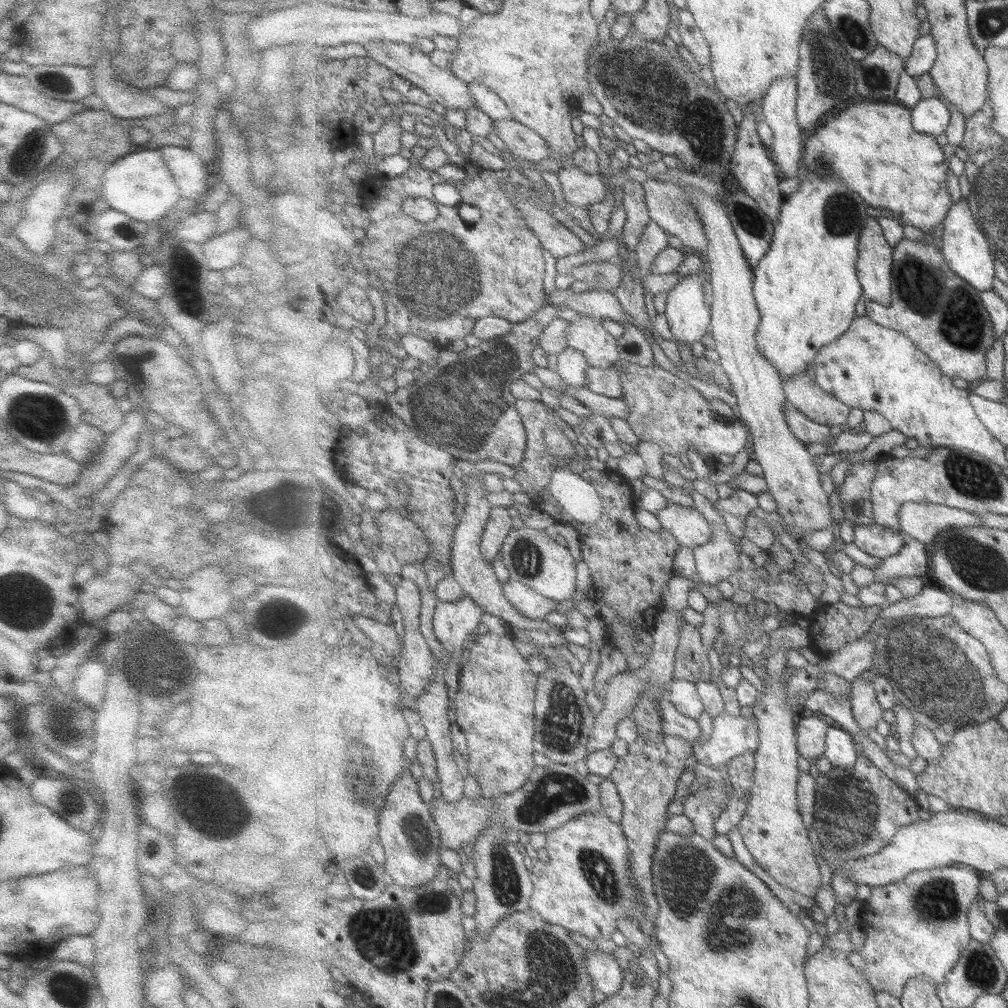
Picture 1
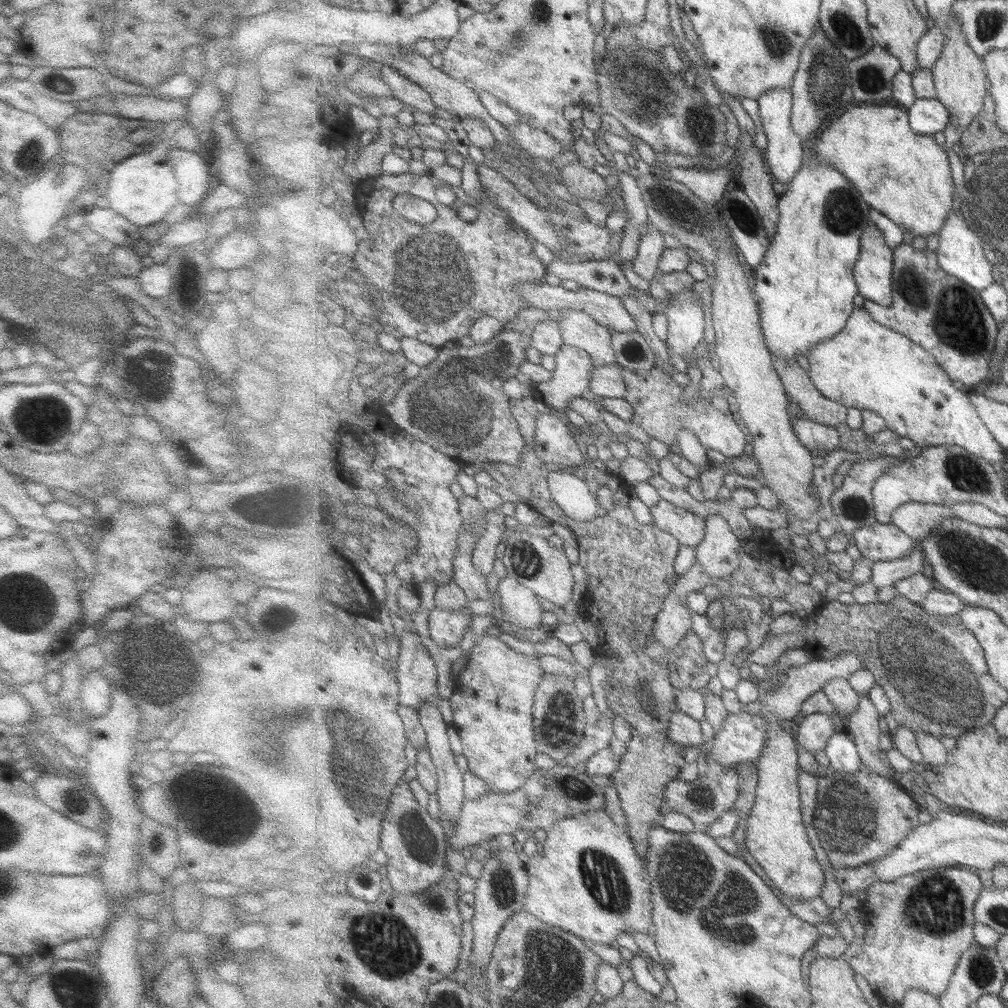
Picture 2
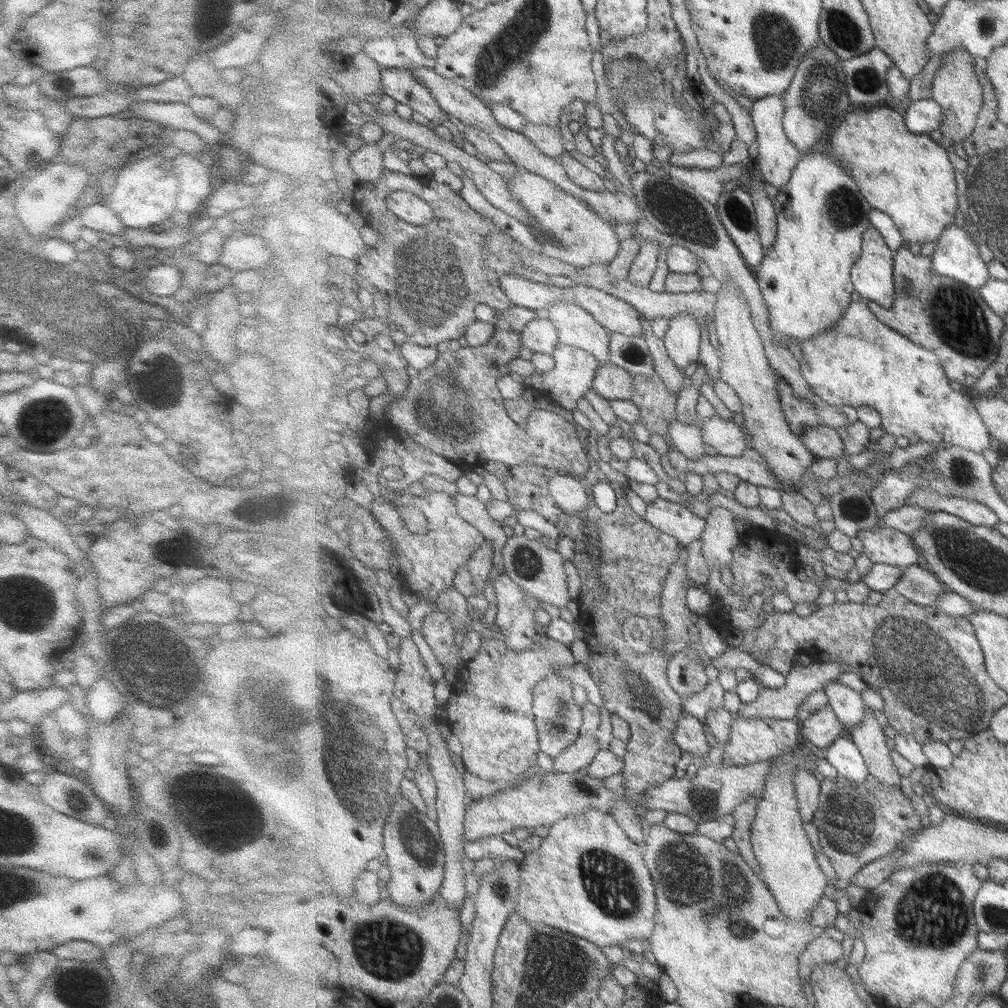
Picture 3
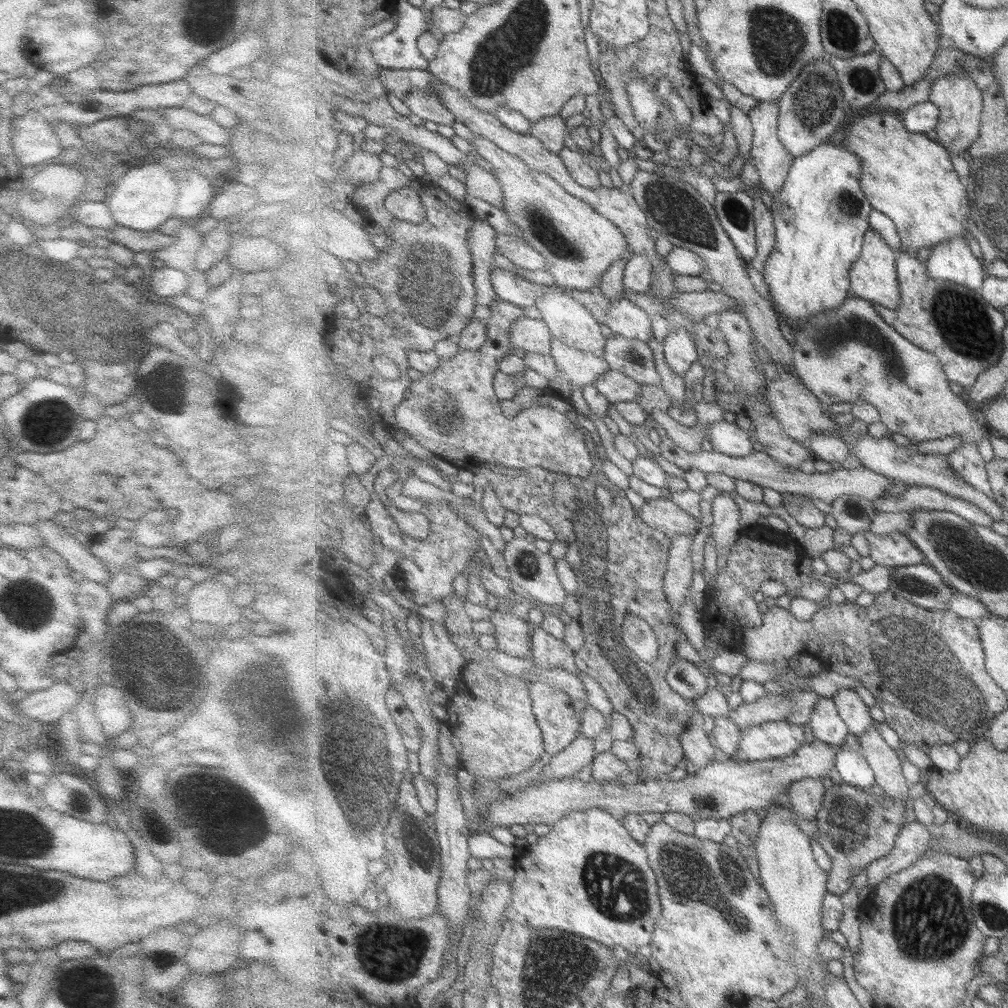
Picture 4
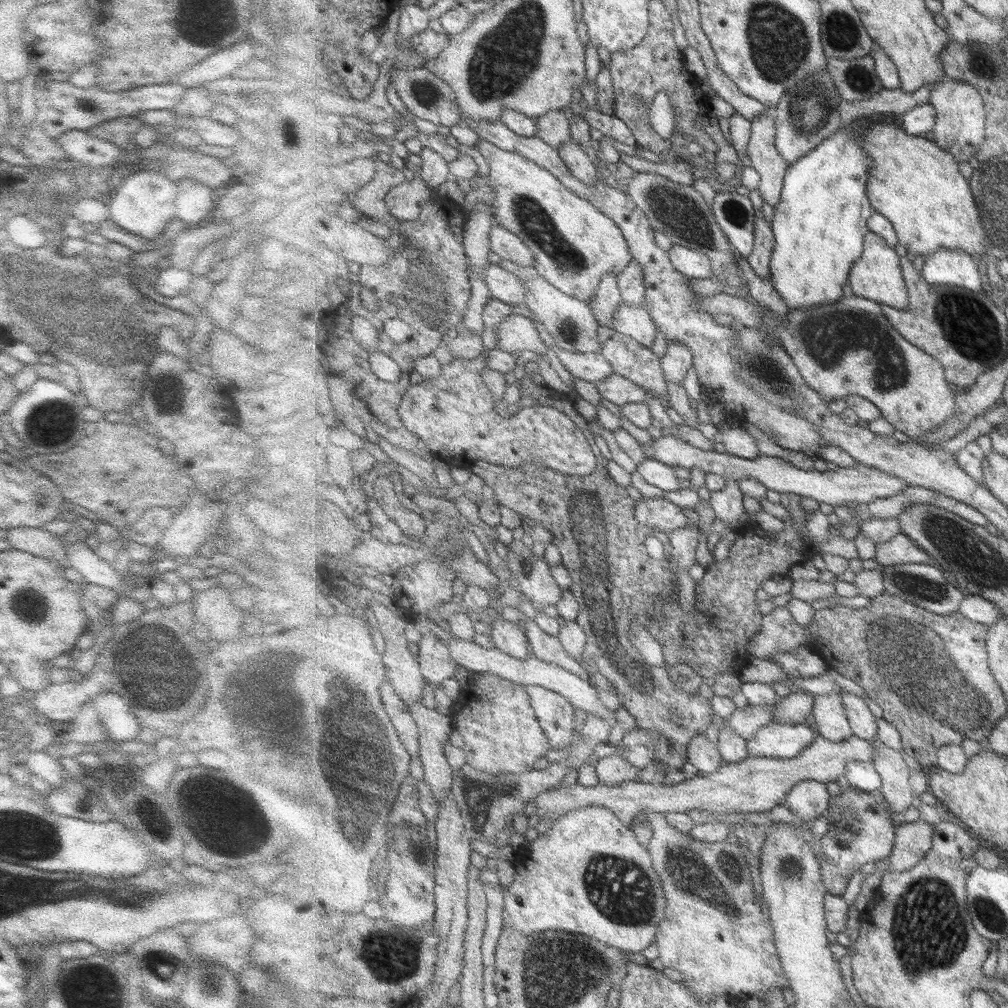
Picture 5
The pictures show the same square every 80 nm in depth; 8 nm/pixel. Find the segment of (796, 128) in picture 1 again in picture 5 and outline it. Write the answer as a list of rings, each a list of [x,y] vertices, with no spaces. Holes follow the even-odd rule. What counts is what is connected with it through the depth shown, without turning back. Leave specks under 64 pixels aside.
[[[768,108],[765,114],[755,117],[748,148],[751,167],[760,174],[758,190],[762,200],[773,208],[779,204],[784,187],[784,179],[790,163],[777,148],[777,124],[775,113]]]

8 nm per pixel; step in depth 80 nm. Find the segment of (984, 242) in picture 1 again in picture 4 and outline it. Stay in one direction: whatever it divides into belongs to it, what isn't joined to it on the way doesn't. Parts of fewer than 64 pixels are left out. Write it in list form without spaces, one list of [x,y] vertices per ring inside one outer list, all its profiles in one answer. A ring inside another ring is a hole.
[[[963,237],[935,246],[926,265],[935,280],[953,281],[974,291],[980,290],[987,277],[982,259],[971,252]]]

